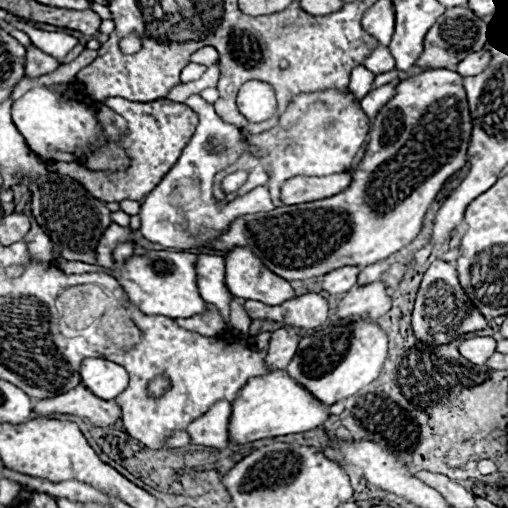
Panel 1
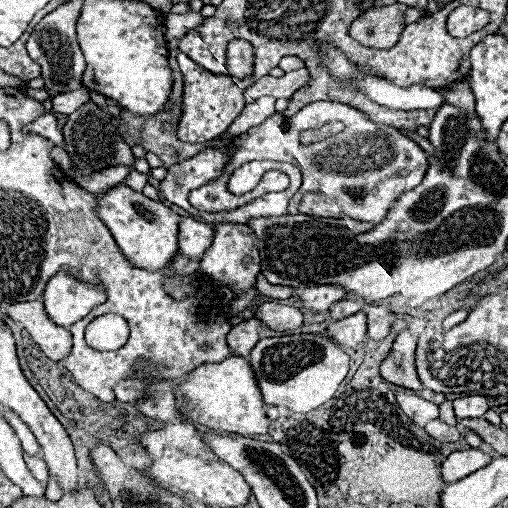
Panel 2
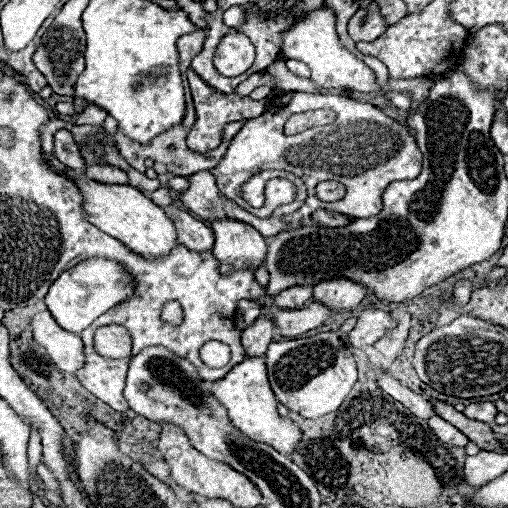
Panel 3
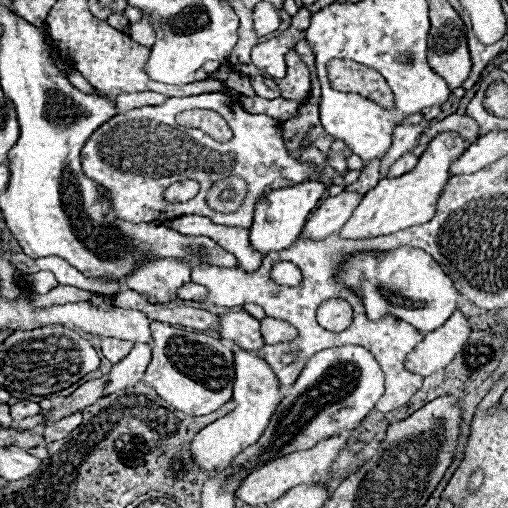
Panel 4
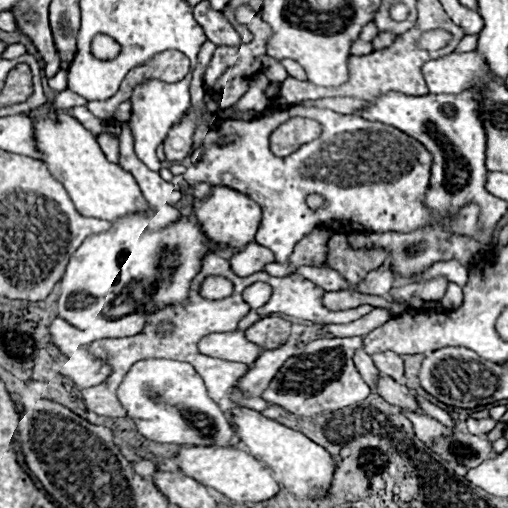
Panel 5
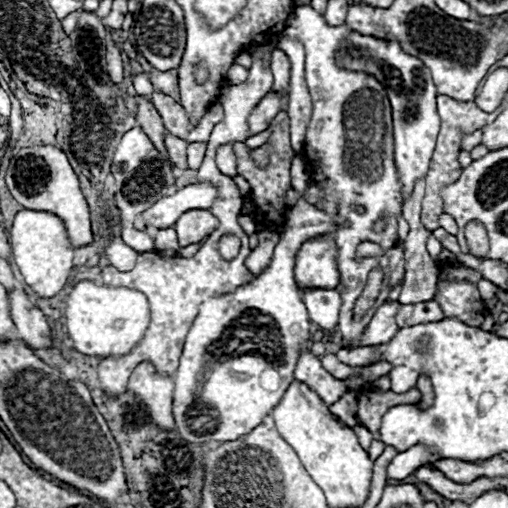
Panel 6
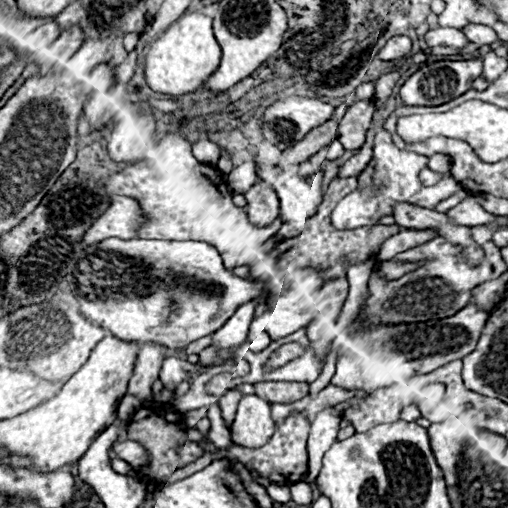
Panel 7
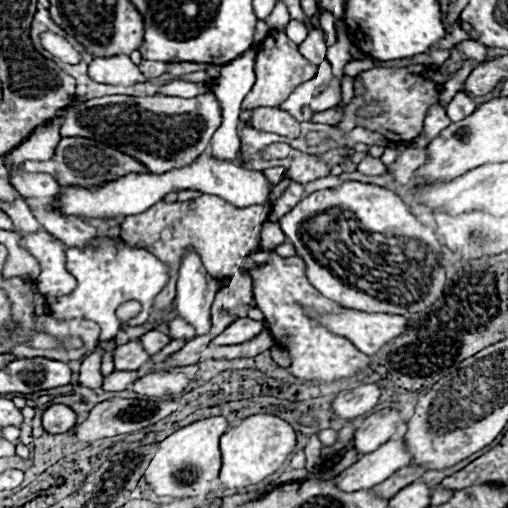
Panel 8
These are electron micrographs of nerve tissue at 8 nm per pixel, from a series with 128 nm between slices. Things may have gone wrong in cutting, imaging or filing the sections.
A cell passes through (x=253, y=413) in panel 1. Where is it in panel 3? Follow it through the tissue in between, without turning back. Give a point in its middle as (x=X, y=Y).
(x=251, y=406)

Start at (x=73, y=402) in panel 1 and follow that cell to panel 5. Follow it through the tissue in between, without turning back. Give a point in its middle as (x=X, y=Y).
(x=89, y=371)

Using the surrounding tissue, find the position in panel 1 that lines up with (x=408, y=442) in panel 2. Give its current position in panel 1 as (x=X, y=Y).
(x=476, y=374)

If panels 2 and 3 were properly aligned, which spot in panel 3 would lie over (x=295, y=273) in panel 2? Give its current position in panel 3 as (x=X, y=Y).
(x=301, y=281)

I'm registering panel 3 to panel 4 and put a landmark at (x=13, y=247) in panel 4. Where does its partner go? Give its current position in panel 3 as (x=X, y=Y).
(x=494, y=247)

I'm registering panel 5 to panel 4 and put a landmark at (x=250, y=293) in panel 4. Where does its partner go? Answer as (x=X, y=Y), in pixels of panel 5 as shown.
(x=251, y=304)

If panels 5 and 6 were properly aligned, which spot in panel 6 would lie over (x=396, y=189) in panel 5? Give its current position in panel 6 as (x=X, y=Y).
(x=336, y=114)

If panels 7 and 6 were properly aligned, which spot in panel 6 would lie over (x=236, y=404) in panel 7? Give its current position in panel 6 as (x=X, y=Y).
(x=390, y=329)

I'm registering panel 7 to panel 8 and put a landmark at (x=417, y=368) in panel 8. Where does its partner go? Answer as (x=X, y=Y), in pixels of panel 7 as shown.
(x=76, y=195)

